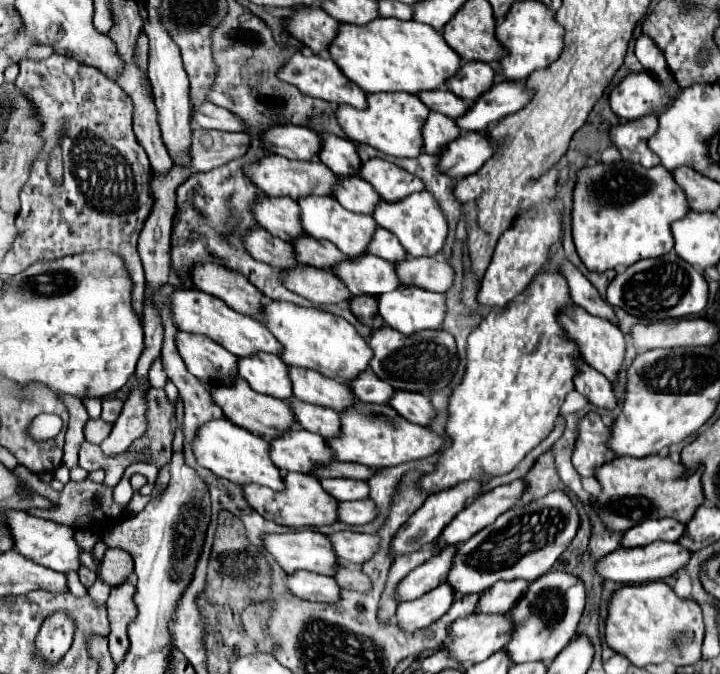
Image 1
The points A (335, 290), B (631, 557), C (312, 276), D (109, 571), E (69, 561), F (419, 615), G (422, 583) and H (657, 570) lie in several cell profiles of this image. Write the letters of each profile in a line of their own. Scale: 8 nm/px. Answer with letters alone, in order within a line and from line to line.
A C
B H
D
E
F
G

